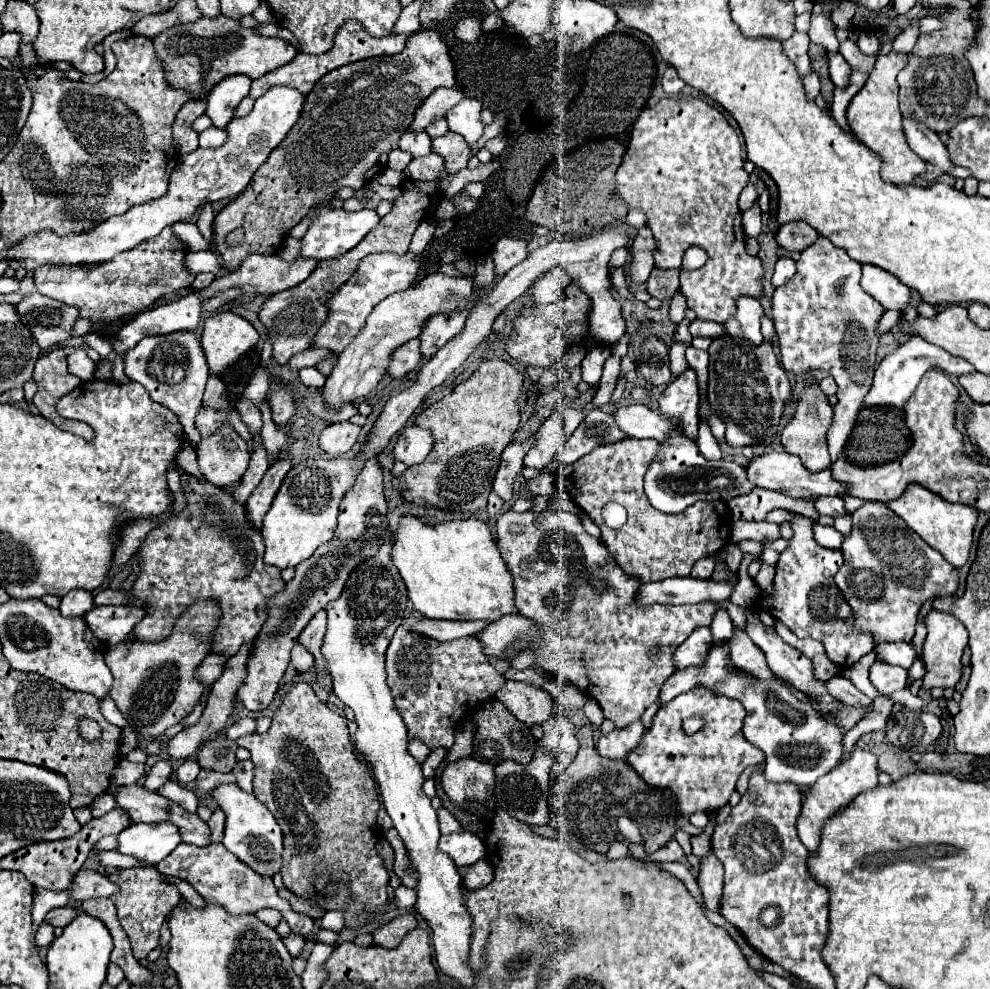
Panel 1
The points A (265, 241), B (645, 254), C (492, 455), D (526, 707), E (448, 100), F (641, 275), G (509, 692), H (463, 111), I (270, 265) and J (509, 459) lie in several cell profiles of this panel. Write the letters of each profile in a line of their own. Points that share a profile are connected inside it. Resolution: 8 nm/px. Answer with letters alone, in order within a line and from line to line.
A
B F
C
D G
E
H
I
J

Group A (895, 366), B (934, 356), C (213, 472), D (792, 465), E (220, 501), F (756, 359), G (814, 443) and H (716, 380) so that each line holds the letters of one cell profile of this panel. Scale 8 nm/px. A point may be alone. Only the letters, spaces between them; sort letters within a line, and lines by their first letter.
A B
C
D
E
F H
G

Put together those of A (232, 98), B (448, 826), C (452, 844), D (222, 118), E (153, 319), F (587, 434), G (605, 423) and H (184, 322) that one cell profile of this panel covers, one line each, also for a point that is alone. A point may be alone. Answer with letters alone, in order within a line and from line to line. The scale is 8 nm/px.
A D
B
C
E H
F G

